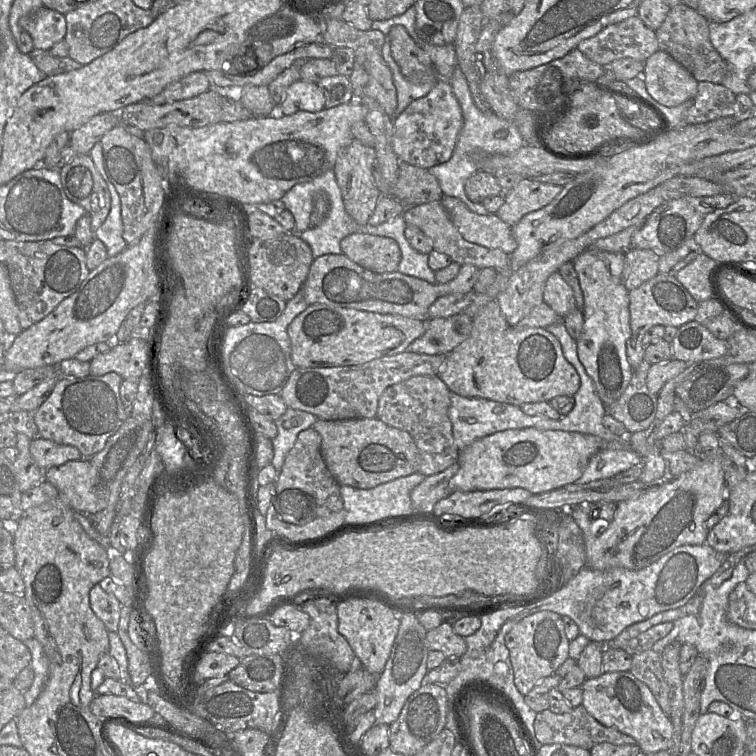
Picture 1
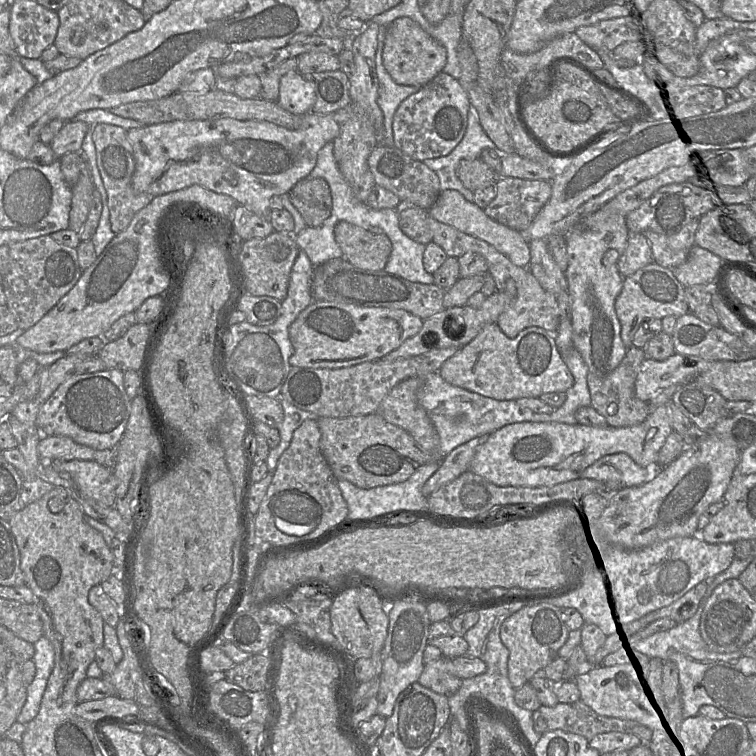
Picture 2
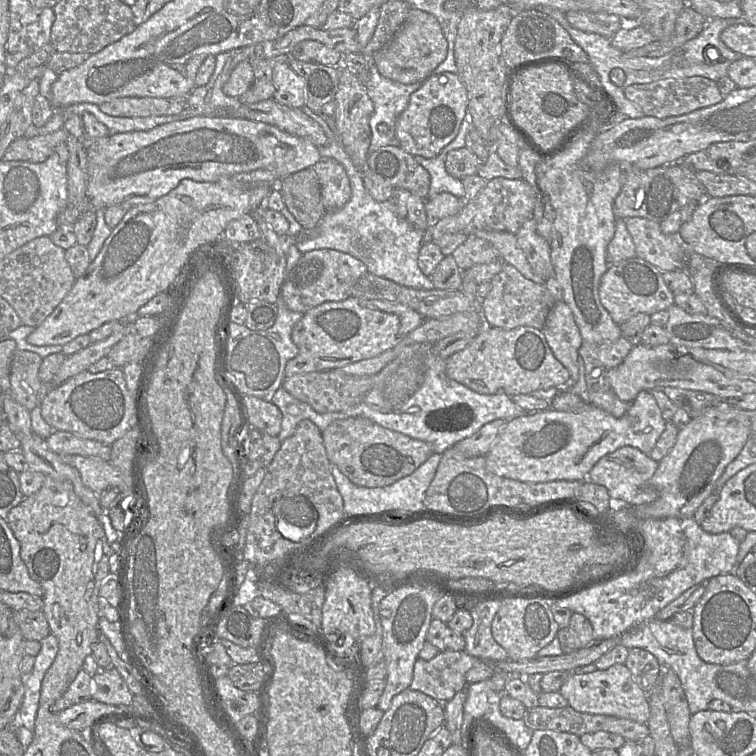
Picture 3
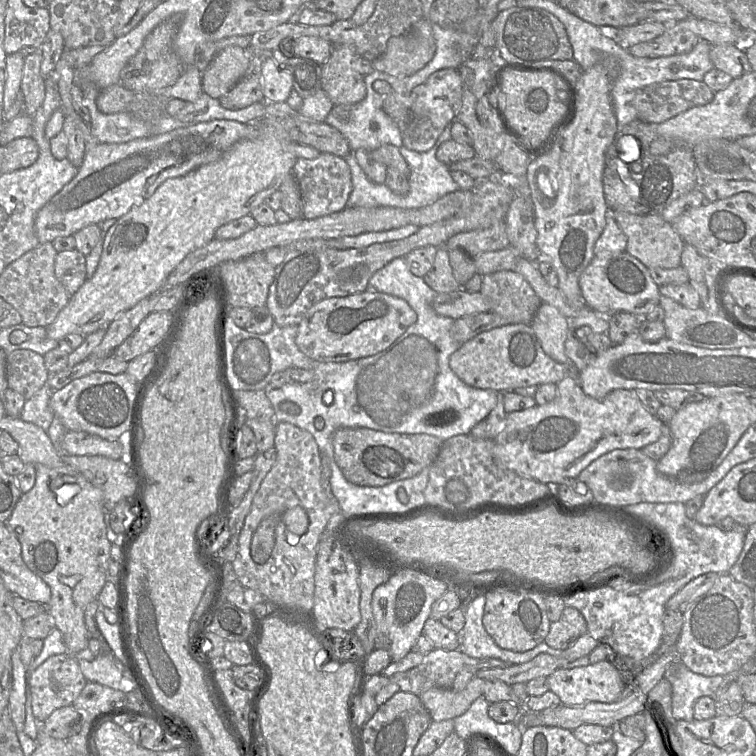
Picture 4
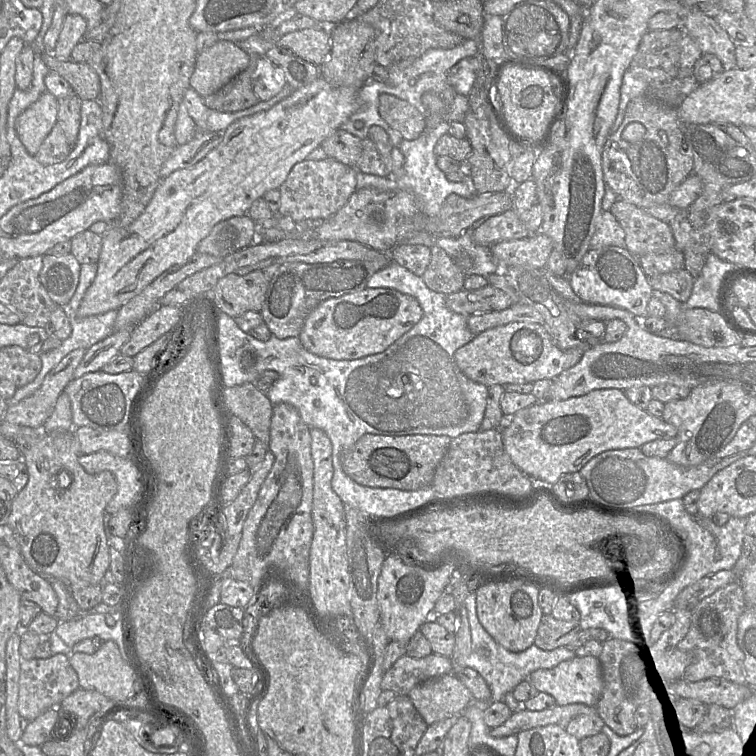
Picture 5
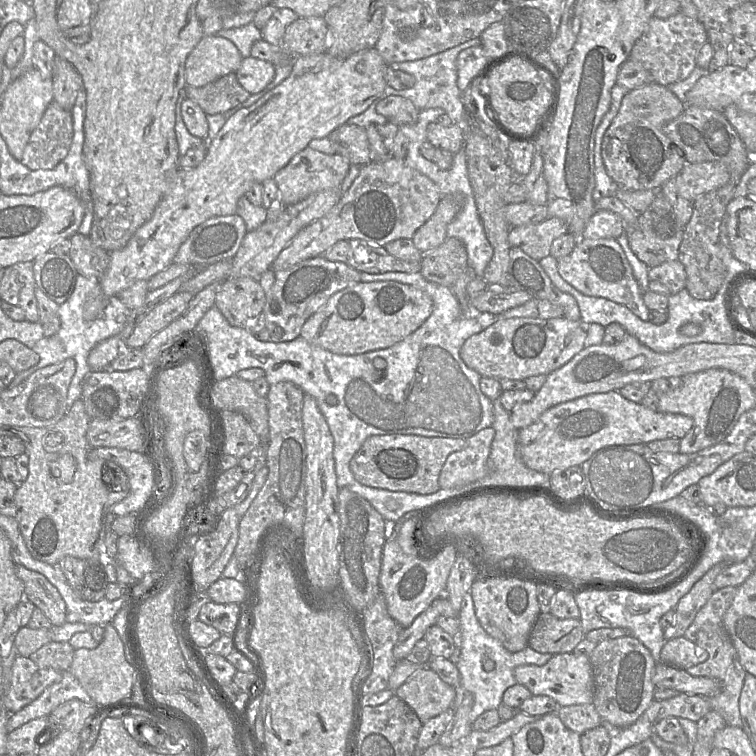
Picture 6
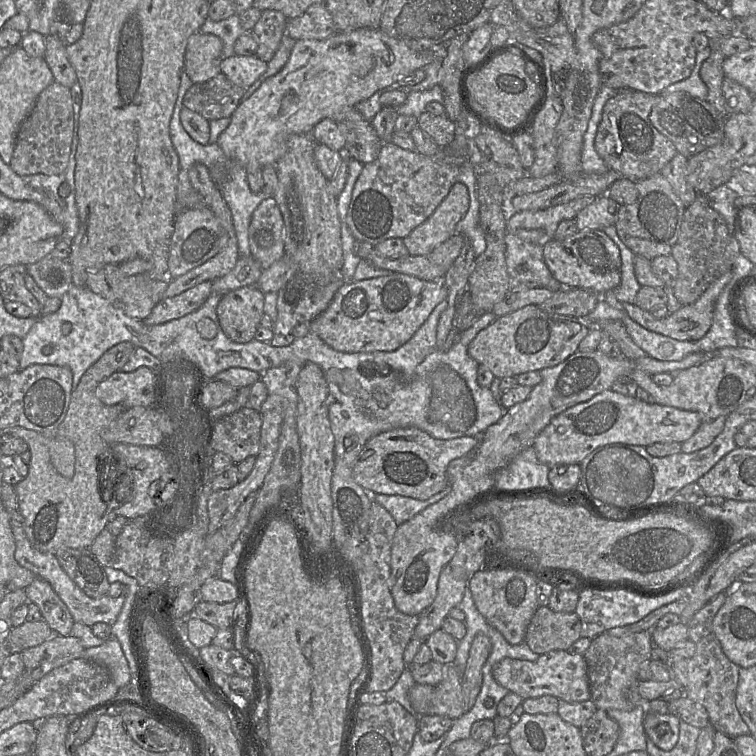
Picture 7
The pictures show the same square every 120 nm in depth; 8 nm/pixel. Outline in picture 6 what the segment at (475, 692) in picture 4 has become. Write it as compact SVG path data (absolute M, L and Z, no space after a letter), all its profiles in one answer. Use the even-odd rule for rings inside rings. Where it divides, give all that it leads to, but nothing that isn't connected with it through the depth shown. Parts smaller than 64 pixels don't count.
M428 667L415 671L396 691L424 724L451 707L455 688Z

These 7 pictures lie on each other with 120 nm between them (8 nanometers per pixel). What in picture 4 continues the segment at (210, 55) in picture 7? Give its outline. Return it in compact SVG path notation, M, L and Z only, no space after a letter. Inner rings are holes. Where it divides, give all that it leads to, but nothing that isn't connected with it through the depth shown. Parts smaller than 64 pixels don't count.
M223 48L202 72L202 92L214 99L221 98L244 76L248 67L249 59L243 48Z

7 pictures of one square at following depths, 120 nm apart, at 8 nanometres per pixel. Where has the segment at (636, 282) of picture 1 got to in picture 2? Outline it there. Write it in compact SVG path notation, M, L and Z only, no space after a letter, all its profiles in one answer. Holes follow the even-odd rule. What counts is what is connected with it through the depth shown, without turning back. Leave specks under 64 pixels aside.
M629 233L627 247L617 264L623 279L650 263L653 255L647 239L640 233Z

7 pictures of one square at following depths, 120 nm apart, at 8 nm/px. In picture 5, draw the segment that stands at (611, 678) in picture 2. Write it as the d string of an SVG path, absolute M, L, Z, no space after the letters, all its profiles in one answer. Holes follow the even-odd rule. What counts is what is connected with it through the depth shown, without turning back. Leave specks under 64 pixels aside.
M592 656L575 657L559 663L554 668L536 670L527 676L525 681L538 692L552 696L558 706L584 704L596 707L603 690L601 664L598 658Z

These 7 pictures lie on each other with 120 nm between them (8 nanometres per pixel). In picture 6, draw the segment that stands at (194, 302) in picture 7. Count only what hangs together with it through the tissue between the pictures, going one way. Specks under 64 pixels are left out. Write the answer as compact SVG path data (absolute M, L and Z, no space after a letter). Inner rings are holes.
M178 291L154 307L134 328L125 341L125 348L142 348L159 331L180 317L188 308L195 294Z

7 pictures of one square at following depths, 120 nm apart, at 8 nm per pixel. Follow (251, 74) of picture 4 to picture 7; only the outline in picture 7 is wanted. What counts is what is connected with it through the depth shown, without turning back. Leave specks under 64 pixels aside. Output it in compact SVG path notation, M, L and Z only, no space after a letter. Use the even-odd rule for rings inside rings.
M223 73L193 84L186 92L183 106L202 115L208 121L231 117L238 108L245 90Z

